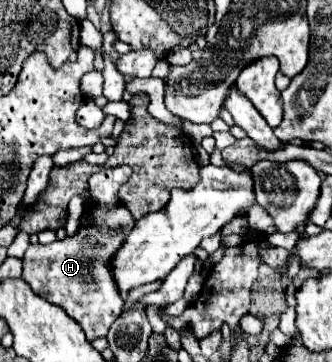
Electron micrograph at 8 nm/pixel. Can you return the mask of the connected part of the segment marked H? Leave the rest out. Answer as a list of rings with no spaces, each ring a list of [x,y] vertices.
[[[128,165],[94,173],[88,185],[96,205],[86,213],[88,223],[80,225],[74,237],[66,235],[62,241],[50,245],[30,245],[24,255],[22,279],[40,297],[64,307],[64,311],[82,325],[88,341],[106,337],[110,325],[124,311],[124,301],[118,295],[118,287],[114,287],[114,275],[110,275],[110,255],[122,247],[126,233],[130,233],[136,223],[130,211],[118,203],[118,191],[128,181],[130,173],[132,169]]]

